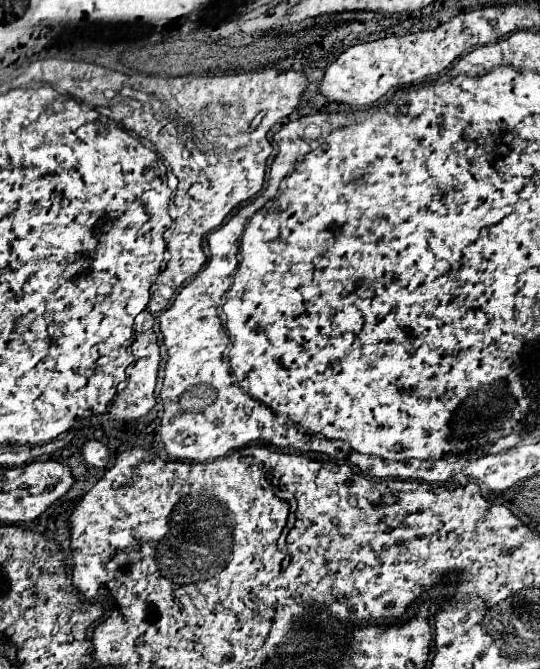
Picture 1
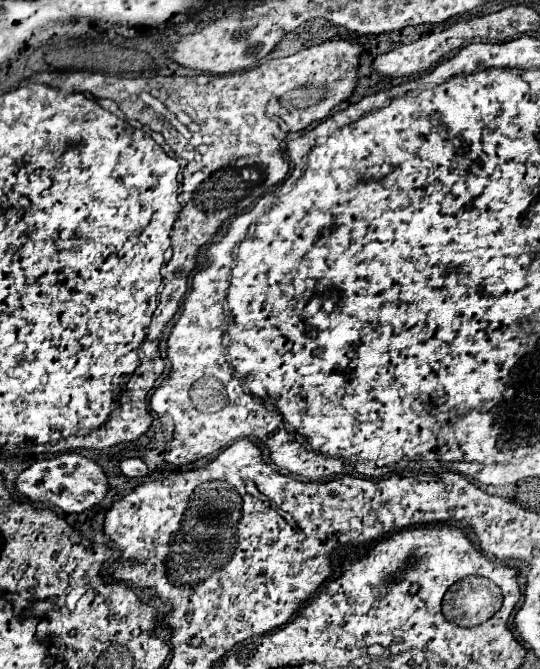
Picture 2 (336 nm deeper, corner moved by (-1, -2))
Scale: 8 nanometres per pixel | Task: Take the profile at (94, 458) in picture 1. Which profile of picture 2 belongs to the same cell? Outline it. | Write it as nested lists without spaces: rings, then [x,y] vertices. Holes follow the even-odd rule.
[[[130,458],[130,460],[122,460],[120,462],[120,470],[124,476],[128,478],[144,478],[150,474],[148,466],[140,460],[140,458]]]

